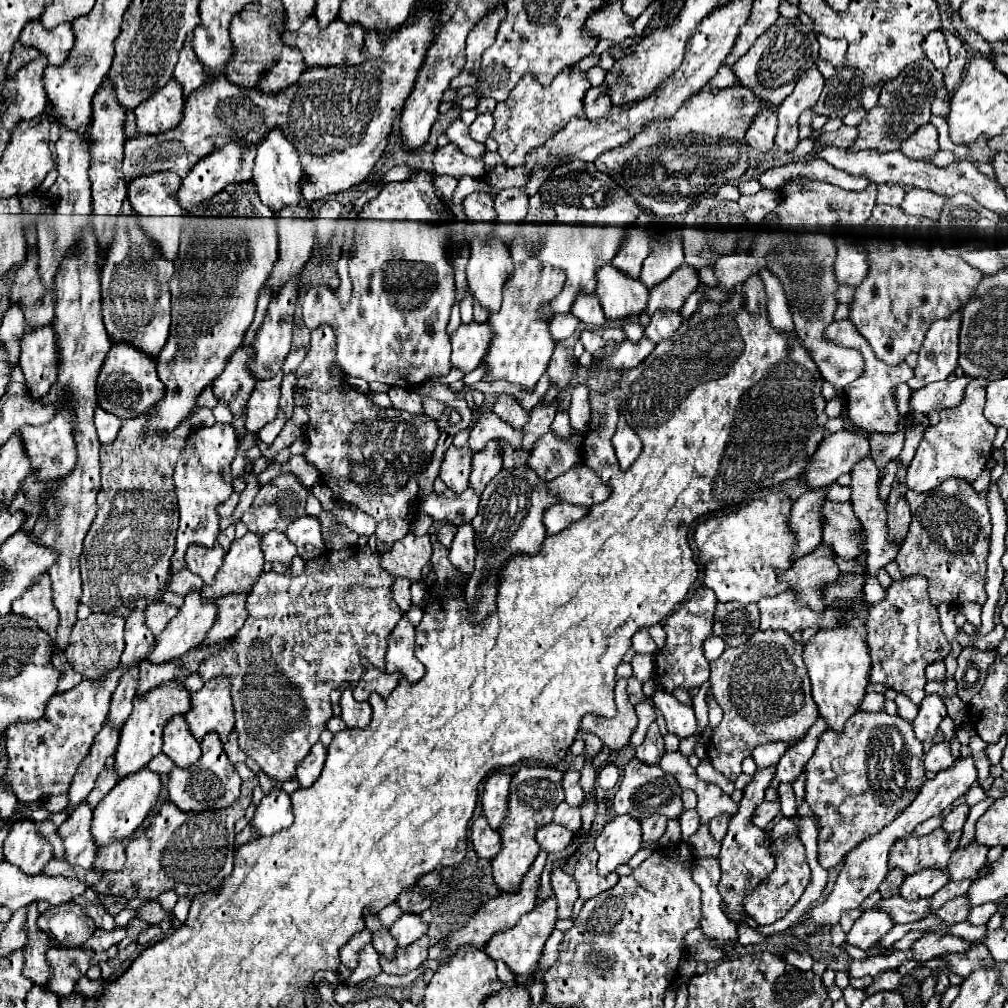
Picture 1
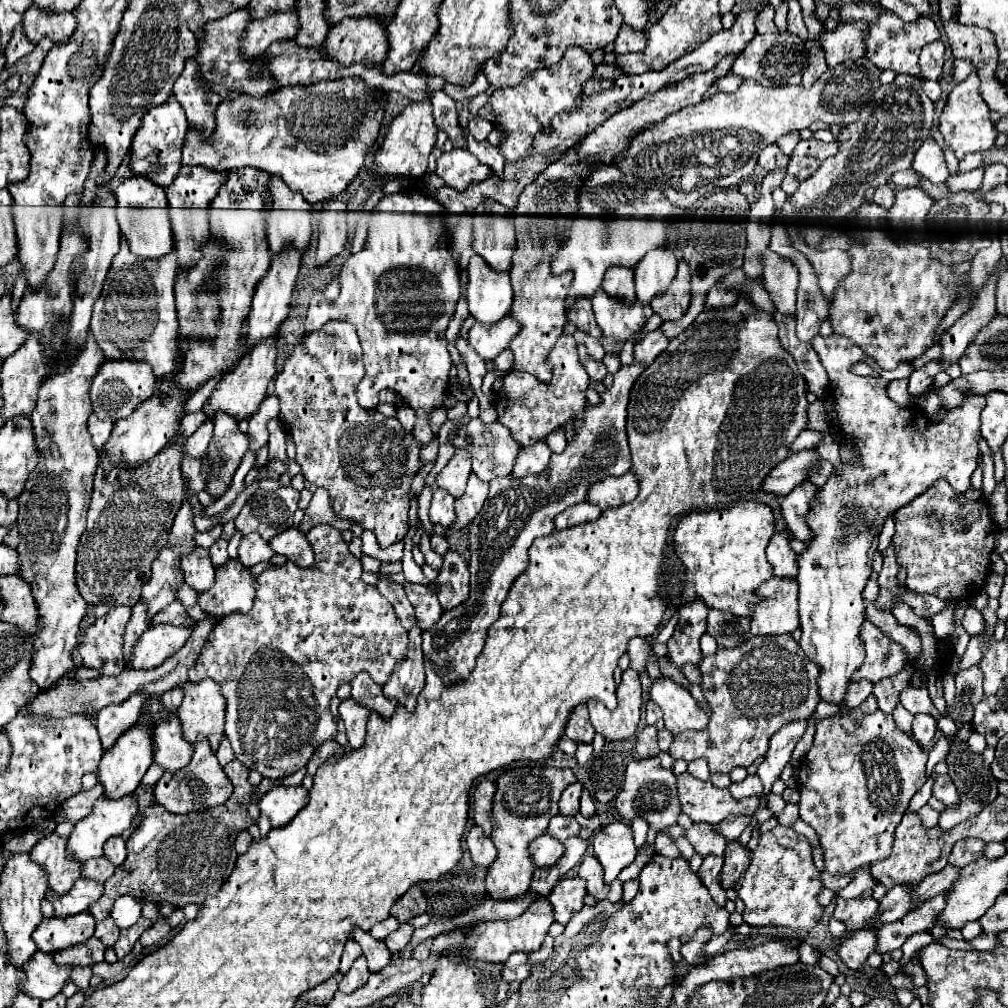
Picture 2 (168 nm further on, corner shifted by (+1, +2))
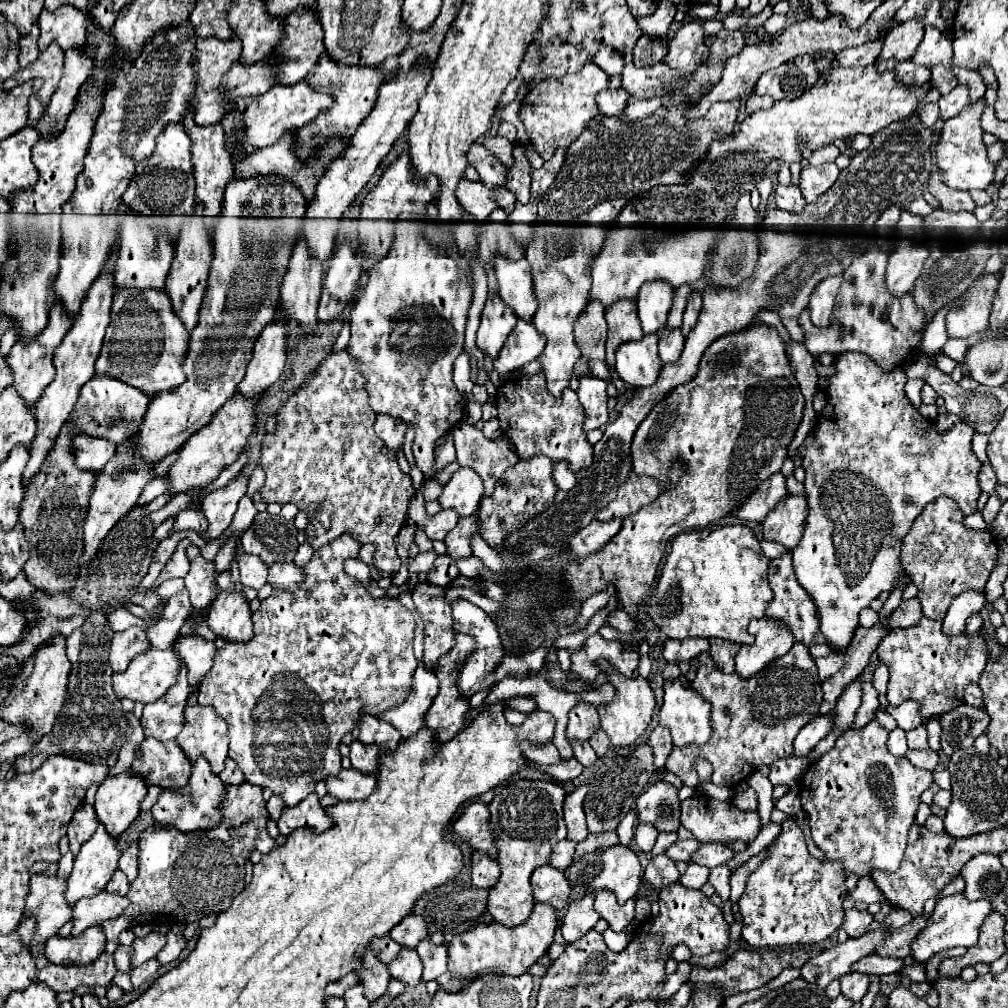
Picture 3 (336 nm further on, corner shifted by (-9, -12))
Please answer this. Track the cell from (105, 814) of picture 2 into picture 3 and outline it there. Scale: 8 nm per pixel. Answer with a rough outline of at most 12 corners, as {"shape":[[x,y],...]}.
{"shape":[[100,824],[82,844],[68,902],[102,892],[122,850]]}

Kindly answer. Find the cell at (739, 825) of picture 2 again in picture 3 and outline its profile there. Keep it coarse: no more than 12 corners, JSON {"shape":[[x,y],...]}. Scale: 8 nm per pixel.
{"shape":[[702,844],[690,862],[714,868],[736,856],[728,844]]}

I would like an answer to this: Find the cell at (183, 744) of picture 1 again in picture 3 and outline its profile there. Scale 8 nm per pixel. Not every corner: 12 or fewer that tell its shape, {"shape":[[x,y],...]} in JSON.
{"shape":[[146,738],[130,770],[178,790],[192,764],[174,740]]}

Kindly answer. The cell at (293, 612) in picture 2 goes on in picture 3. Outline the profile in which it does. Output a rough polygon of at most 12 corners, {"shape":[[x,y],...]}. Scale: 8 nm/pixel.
{"shape":[[318,548],[198,704],[296,806],[410,694],[414,616]]}

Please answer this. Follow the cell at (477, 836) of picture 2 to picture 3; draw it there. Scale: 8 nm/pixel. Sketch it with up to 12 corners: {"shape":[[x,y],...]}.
{"shape":[[486,852],[472,854],[472,884],[492,888],[500,876],[498,862]]}

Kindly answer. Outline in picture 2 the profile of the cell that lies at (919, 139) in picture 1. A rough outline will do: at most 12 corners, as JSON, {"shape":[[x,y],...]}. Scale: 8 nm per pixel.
{"shape":[[928,138],[918,148],[912,168],[932,184],[950,176],[944,152]]}

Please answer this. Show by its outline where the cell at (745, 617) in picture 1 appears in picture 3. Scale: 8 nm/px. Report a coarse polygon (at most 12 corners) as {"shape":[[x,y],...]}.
{"shape":[[710,638],[708,654],[718,668],[734,672],[738,644]]}

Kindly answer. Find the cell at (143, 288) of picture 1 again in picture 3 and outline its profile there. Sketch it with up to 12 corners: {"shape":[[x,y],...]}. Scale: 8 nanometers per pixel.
{"shape":[[116,288],[96,374],[184,384],[190,332],[170,296]]}

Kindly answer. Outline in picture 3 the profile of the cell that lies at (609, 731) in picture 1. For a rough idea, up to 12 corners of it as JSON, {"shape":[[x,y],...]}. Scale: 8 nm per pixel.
{"shape":[[606,660],[616,698],[598,706],[612,746],[632,746],[648,728],[654,694]]}

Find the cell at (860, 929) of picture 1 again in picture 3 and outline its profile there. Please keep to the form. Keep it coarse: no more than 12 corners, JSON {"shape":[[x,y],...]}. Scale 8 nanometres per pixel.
{"shape":[[848,972],[840,978],[844,996],[860,1002],[868,992],[870,976]]}

